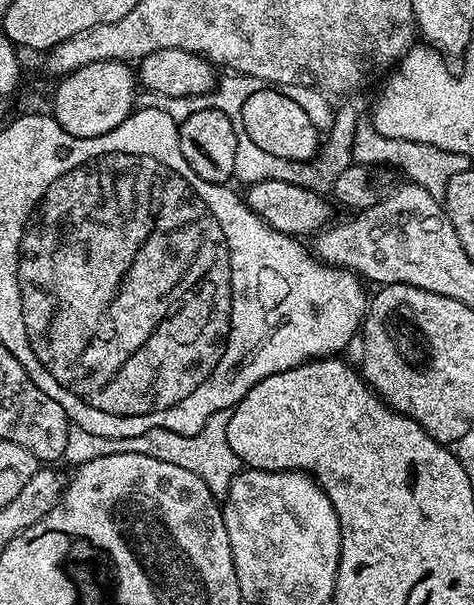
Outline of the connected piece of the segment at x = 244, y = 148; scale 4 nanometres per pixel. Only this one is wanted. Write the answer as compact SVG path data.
M228 74L227 78L223 78L218 82L217 89L212 90L209 94L201 96L167 96L158 95L156 92L144 90L137 97L137 105L140 109L153 109L165 111L170 118L175 122L181 122L189 118L190 115L197 111L211 109L219 109L223 114L229 115L229 119L233 123L234 133L237 135L237 159L234 161L234 178L241 181L243 185L248 185L253 182L293 182L300 184L303 177L301 175L307 169L306 162L297 160L285 160L280 156L269 155L263 152L261 147L257 147L253 139L244 129L243 109L245 100L249 99L250 95L256 94L266 88L267 83L263 79L258 79L256 76L245 76L243 74Z

